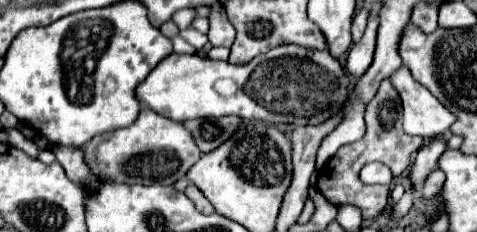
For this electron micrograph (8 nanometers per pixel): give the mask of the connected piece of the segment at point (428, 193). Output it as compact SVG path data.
M440 168L432 170L432 174L428 174L428 178L424 180L422 188L420 188L420 194L424 198L434 198L440 190L442 190L442 184L444 184L444 172Z

